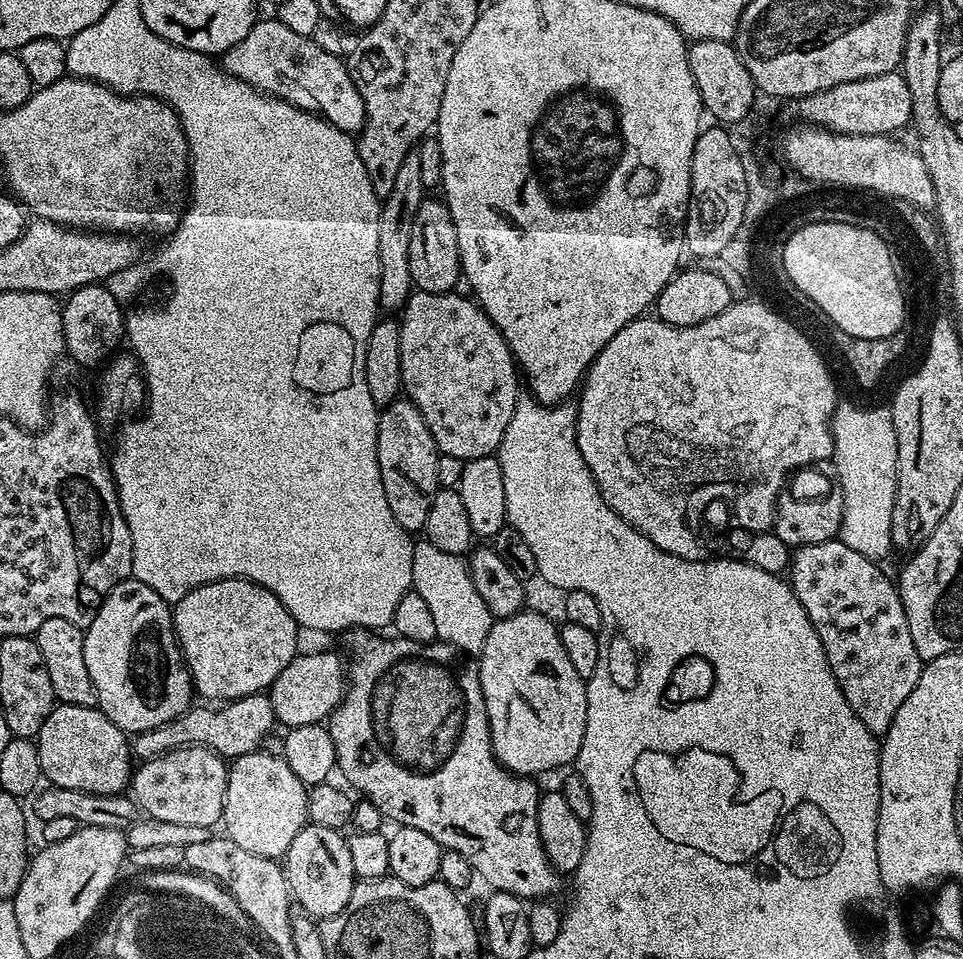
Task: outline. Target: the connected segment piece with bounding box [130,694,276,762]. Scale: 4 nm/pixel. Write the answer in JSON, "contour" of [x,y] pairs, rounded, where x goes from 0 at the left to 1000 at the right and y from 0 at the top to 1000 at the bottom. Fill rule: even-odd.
{"contour":[[[277,725],[253,726],[250,730],[234,733],[232,736],[196,737],[191,746],[164,757],[160,761],[142,763],[136,769],[137,786],[142,794],[159,792],[162,788],[171,788],[182,780],[217,780],[227,788],[244,790],[260,786],[271,779],[270,776],[287,755],[287,745],[281,729]]]}

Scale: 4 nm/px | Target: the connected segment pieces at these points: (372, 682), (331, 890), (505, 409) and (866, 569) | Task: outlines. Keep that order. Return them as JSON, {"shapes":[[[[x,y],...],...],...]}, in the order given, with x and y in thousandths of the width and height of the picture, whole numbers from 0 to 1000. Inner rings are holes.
{"shapes":[[[[366,657],[359,663],[361,680],[366,683],[366,692],[363,688],[363,696],[359,701],[361,714],[357,723],[357,730],[345,741],[345,746],[339,752],[343,770],[347,772],[352,808],[357,808],[375,826],[375,831],[380,832],[388,842],[391,842],[400,856],[408,855],[408,860],[438,865],[438,870],[447,870],[447,874],[451,874],[451,878],[455,878],[458,884],[480,891],[480,895],[484,895],[484,899],[488,899],[491,910],[497,917],[499,913],[508,922],[508,927],[516,930],[529,930],[539,934],[545,941],[573,936],[573,933],[582,926],[584,913],[567,895],[563,874],[559,870],[559,836],[563,826],[562,823],[557,823],[558,814],[556,812],[535,808],[516,795],[511,781],[505,732],[498,718],[498,698],[492,691],[491,685],[465,670],[435,672],[410,661],[399,662],[386,657]]],[[[316,860],[305,878],[301,878],[293,904],[299,911],[299,929],[306,942],[312,943],[324,957],[350,955],[363,941],[366,926],[372,920],[368,903],[363,903],[361,877],[353,868],[339,865],[339,861]]],[[[432,302],[424,310],[414,331],[417,361],[415,381],[418,412],[427,417],[434,432],[438,432],[438,440],[442,440],[447,453],[451,453],[453,470],[484,481],[510,475],[518,468],[525,444],[530,444],[536,418],[541,412],[542,400],[536,397],[538,381],[522,348],[515,343],[515,337],[503,326],[493,312],[485,308],[477,309],[476,306],[474,302]]],[[[870,561],[835,567],[821,577],[816,604],[854,669],[854,678],[862,690],[866,707],[879,732],[883,732],[883,740],[887,740],[899,761],[914,770],[924,761],[924,753],[928,753],[933,736],[937,736],[937,732],[945,728],[945,719],[953,715],[961,689],[955,687],[953,678],[949,678],[949,665],[945,665],[945,653],[935,627],[934,612],[927,602],[925,605],[906,584],[909,583],[904,579],[883,574],[883,569]]]]}

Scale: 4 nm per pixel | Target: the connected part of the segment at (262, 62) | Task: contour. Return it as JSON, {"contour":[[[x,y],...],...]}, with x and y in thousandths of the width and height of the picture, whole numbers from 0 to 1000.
{"contour":[[[267,20],[260,35],[247,48],[232,55],[231,71],[277,100],[287,100],[335,121],[351,131],[351,136],[372,140],[378,133],[380,111],[376,98],[372,98],[372,90],[363,81],[360,66],[352,57],[334,52],[322,38],[305,35],[305,31],[293,27],[289,20]]]}

